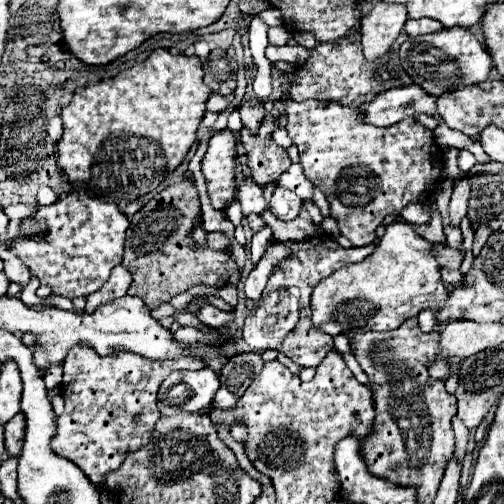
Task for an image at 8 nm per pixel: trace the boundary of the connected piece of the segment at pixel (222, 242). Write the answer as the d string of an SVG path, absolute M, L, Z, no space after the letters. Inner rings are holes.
M208 232L208 234L206 234L206 244L208 244L208 248L212 248L212 250L224 252L224 254L232 254L228 236L226 236L224 232Z

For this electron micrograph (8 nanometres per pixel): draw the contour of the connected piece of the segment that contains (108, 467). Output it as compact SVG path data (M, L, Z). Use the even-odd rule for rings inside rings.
M80 344L68 352L62 366L64 366L64 380L60 384L60 392L62 398L66 400L66 408L58 416L58 434L52 438L52 450L72 460L92 480L92 484L100 484L106 472L120 468L128 452L134 452L136 448L148 444L148 440L152 438L154 424L160 418L160 412L156 408L156 394L162 380L174 370L182 370L182 368L200 370L206 364L202 358L196 356L180 356L174 360L148 360L132 352L120 352L104 358L98 356L92 348Z

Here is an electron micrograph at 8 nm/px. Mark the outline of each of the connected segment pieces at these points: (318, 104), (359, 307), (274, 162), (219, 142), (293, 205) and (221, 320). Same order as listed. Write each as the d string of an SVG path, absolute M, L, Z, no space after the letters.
M304 100L286 102L286 130L292 142L298 146L300 164L308 180L318 186L330 200L330 214L338 222L340 232L356 246L366 246L376 240L376 228L384 216L398 214L410 202L418 202L420 194L432 190L436 178L442 172L442 152L434 142L432 130L424 128L416 118L402 120L392 128L378 128L364 122L364 116L356 108L340 106L338 102Z
M394 222L386 226L386 234L368 260L336 270L314 288L312 322L330 336L344 334L348 338L368 330L394 330L404 320L418 316L420 310L436 310L446 296L432 244L412 224Z
M272 116L264 118L256 134L250 132L246 126L240 130L242 144L248 156L248 168L252 170L252 178L260 188L276 184L280 174L286 172L288 166L292 164L286 150L272 140L272 132L274 132Z
M220 130L212 136L208 152L202 160L210 202L216 210L224 210L236 194L236 144L238 140L232 130Z
M276 186L270 200L270 210L274 216L278 216L280 220L294 220L300 214L300 208L302 200L292 190Z
M200 302L198 304L198 320L210 328L224 328L232 322L234 314L222 312L216 306L212 306L210 302Z

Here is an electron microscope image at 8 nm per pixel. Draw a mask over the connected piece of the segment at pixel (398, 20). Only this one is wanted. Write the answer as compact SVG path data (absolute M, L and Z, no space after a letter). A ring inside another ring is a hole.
M378 2L368 16L362 18L360 24L360 40L364 48L366 60L376 60L380 54L388 52L392 42L398 38L404 22L408 20L408 12L402 4Z

